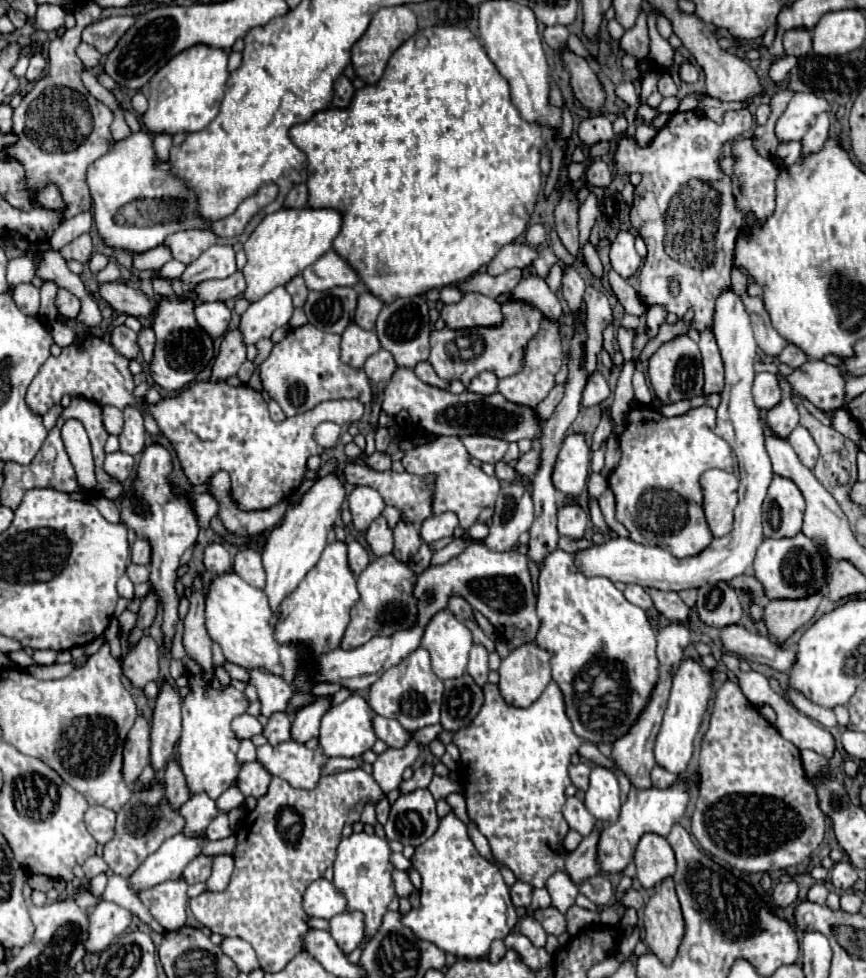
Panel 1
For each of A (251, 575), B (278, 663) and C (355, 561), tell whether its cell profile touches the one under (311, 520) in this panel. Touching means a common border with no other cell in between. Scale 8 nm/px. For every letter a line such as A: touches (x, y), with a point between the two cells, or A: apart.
A: touches (263, 568)
B: touches (268, 602)
C: apart

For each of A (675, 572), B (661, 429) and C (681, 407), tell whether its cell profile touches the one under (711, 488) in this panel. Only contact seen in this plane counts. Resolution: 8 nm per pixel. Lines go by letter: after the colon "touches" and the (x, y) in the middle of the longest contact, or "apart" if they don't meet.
A: touches (734, 508)
B: touches (702, 494)
C: apart

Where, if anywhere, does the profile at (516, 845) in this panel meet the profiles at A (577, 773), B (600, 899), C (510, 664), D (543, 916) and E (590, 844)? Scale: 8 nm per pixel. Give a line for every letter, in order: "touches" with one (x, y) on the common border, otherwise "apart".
A: touches (568, 774)
B: apart
C: touches (515, 705)
D: apart
E: touches (565, 859)

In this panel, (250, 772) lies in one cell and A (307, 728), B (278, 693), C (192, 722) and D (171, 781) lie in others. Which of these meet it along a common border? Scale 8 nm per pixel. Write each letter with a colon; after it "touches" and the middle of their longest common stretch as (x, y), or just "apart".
A: apart
B: apart
C: touches (237, 775)
D: apart

